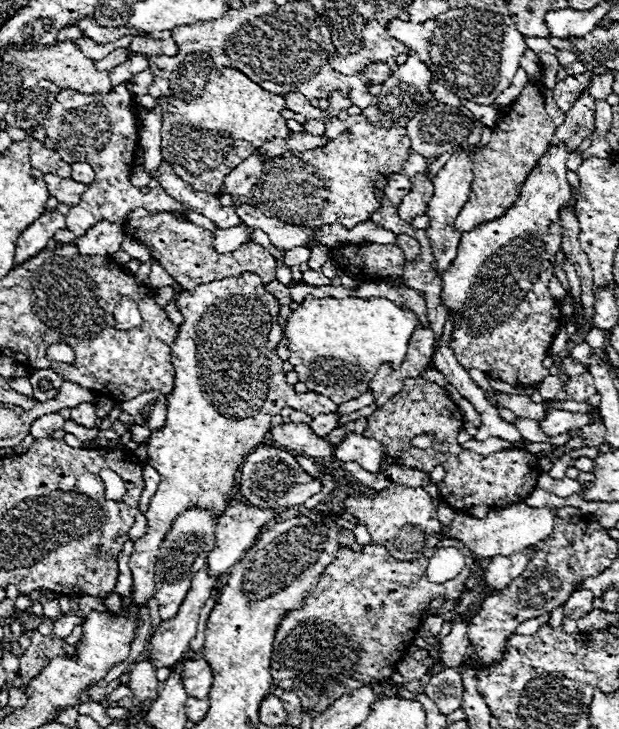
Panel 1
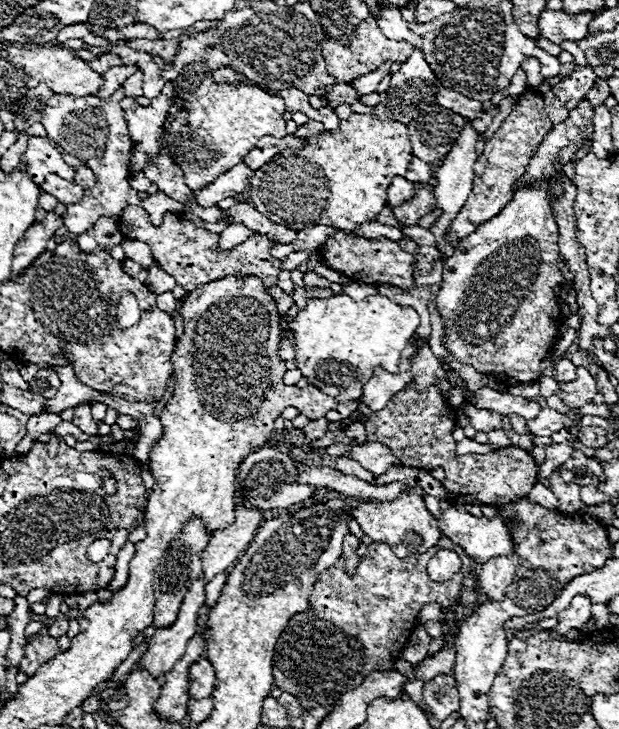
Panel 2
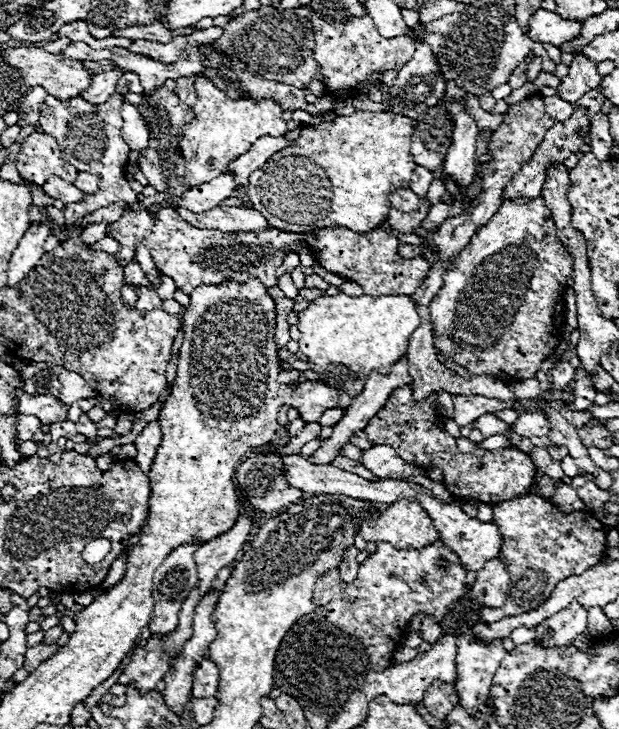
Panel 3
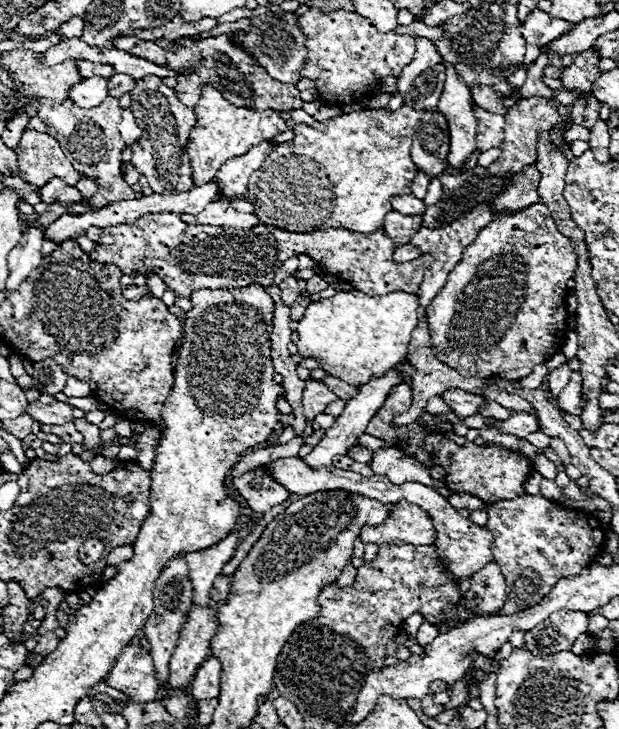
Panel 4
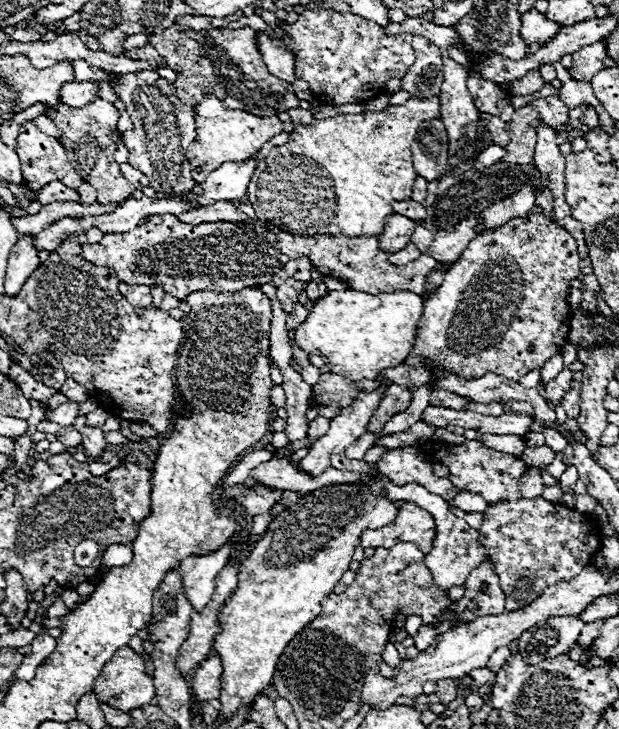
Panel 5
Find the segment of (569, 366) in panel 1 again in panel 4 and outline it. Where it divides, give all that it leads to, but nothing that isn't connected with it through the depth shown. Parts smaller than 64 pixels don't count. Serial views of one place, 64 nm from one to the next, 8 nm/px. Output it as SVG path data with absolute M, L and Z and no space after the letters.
M562 364L556 370L552 370L548 374L548 392L558 396L562 392L562 388L570 382L570 376L572 376L572 370L568 368L568 364Z

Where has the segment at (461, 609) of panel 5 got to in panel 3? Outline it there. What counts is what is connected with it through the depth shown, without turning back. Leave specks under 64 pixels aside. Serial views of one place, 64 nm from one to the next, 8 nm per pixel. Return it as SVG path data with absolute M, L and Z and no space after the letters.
M500 558L488 560L484 568L476 574L476 582L472 584L470 596L482 606L498 608L506 600L506 590L510 586L510 574L506 564Z

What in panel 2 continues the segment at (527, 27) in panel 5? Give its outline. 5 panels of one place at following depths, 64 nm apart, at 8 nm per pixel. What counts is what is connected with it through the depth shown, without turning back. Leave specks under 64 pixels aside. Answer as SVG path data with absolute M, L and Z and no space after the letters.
M544 10L538 20L540 38L546 38L554 44L562 40L582 40L586 38L588 24L600 12L584 12L584 14L568 14L562 10Z

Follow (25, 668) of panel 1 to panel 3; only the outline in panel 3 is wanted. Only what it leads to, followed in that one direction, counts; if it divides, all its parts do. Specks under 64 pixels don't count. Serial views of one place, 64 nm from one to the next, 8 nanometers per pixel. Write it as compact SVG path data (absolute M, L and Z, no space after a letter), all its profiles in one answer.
M38 642L38 644L34 644L32 648L28 648L28 650L26 650L24 668L26 668L28 672L34 672L34 670L40 666L40 662L48 660L48 658L50 658L50 656L54 656L56 652L58 652L58 646L54 646L54 644L44 644L44 642Z

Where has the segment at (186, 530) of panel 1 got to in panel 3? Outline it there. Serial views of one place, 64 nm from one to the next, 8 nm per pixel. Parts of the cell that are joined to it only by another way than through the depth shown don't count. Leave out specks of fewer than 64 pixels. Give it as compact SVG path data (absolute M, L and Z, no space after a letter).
M198 542L182 544L182 546L174 548L166 556L166 560L156 568L156 572L154 572L154 612L152 612L152 620L148 624L152 634L168 634L176 628L182 602L198 582L198 570L196 570L196 562L194 562L194 552L198 548L200 548Z

